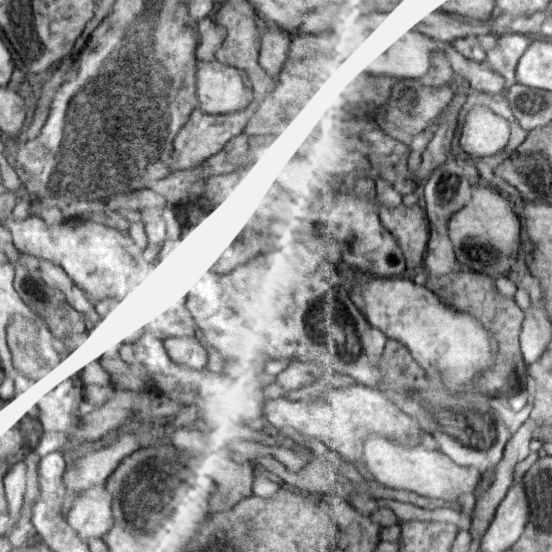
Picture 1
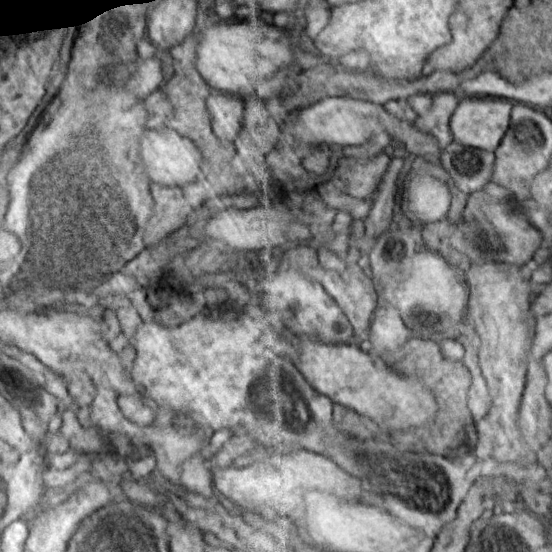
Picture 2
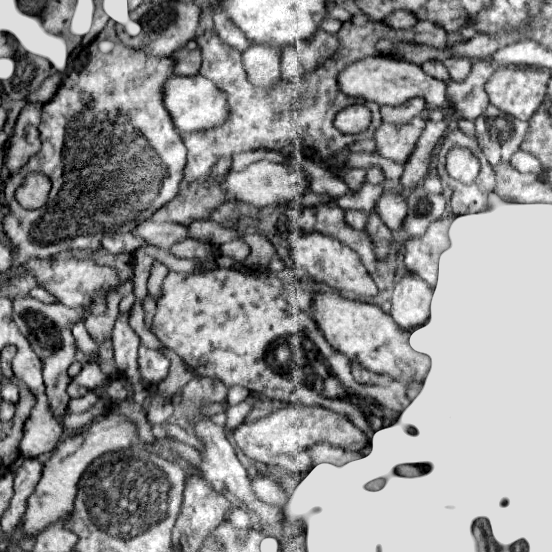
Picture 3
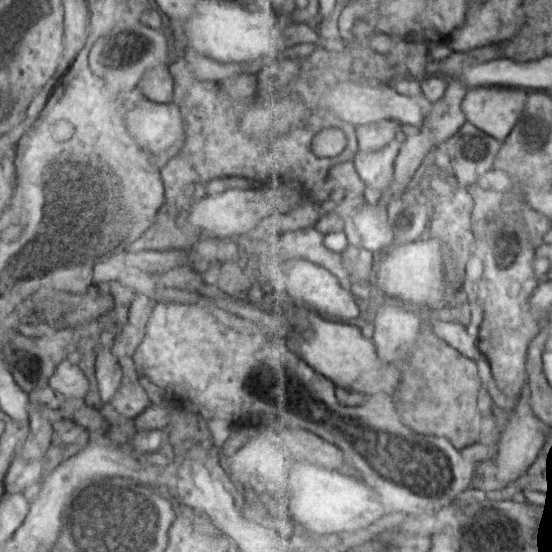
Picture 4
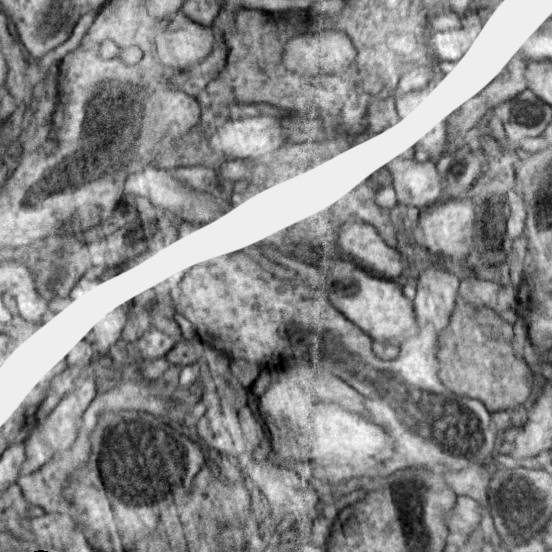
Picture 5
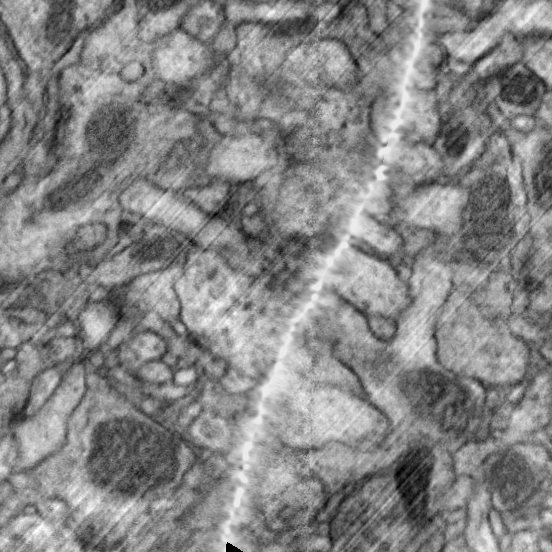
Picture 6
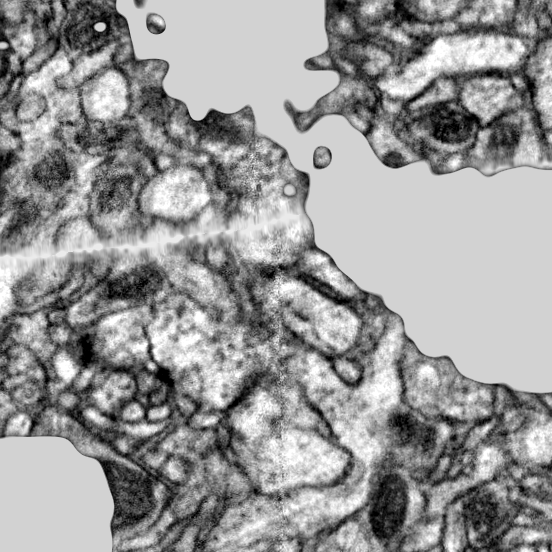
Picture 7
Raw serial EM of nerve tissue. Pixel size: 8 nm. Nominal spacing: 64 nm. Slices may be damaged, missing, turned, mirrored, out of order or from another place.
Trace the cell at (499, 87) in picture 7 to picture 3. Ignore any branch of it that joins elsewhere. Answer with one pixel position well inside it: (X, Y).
(519, 92)

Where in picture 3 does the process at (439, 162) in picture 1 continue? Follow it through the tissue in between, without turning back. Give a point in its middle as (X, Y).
(415, 171)

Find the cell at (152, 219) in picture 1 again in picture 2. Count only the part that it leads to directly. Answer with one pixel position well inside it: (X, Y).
(130, 317)

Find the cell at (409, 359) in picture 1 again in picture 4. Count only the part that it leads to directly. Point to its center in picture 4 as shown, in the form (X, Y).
(347, 398)

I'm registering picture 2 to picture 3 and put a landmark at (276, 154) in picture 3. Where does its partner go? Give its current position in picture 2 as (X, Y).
(244, 200)

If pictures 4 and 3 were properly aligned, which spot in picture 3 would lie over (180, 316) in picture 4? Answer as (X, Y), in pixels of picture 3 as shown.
(199, 288)

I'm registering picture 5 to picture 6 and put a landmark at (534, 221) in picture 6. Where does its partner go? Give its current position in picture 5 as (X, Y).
(534, 237)

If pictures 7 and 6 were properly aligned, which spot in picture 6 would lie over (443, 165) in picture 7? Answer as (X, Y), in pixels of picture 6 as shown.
(507, 124)

